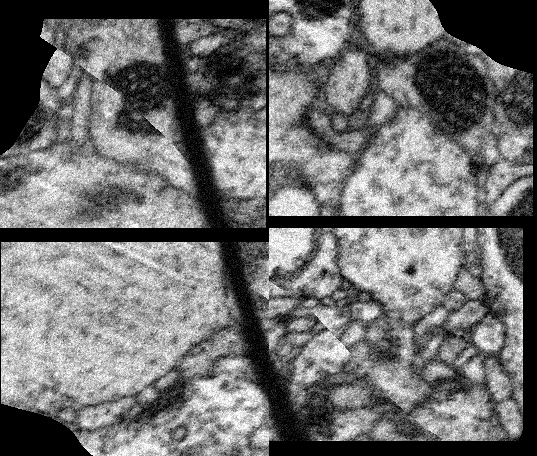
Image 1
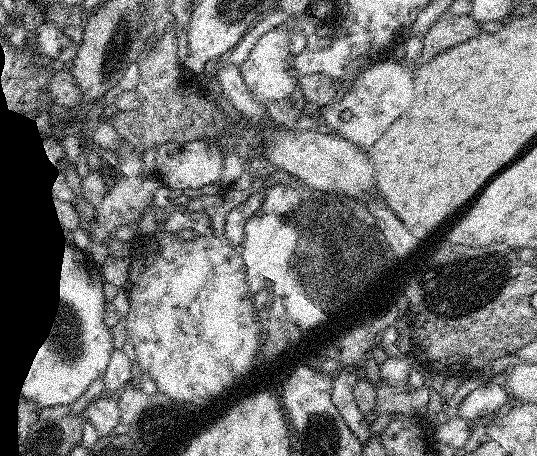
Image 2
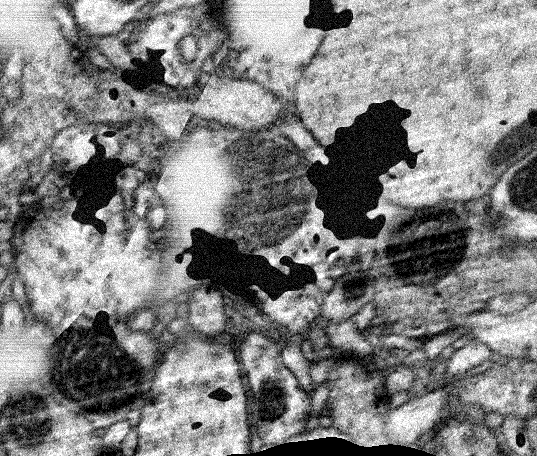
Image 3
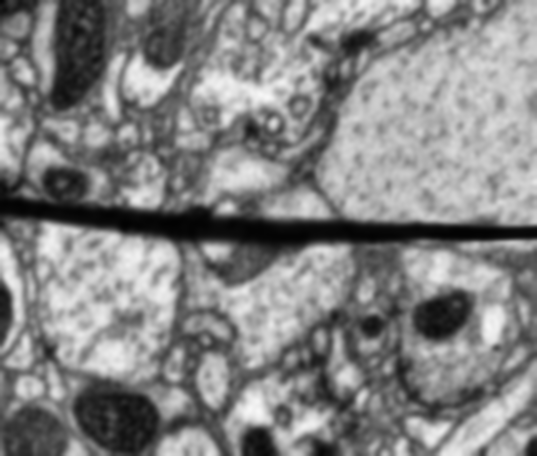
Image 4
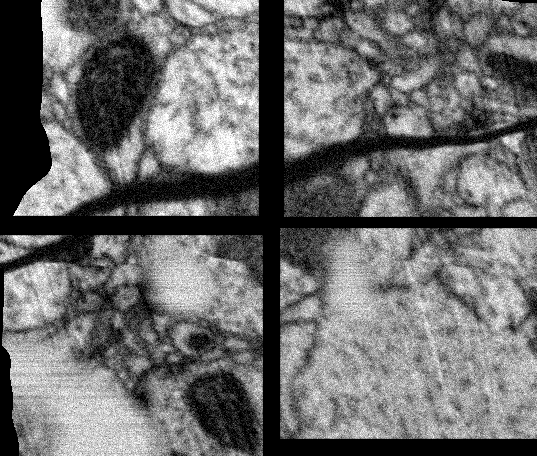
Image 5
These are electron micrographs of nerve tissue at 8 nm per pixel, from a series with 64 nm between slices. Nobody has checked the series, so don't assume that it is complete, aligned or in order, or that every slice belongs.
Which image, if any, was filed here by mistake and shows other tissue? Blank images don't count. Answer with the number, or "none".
none

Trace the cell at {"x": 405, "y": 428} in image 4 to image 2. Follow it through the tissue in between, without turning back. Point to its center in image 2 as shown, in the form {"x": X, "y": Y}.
{"x": 490, "y": 399}

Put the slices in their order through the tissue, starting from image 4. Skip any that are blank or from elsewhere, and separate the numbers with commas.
4, 1, 5, 2, 3

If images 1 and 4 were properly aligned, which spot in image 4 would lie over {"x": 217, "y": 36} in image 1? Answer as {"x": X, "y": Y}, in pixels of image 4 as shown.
{"x": 339, "y": 425}

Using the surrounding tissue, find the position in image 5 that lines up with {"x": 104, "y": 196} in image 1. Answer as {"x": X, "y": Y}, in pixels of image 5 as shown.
{"x": 342, "y": 433}

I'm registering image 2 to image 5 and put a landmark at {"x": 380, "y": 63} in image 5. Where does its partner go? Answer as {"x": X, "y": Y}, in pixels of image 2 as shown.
{"x": 144, "y": 216}

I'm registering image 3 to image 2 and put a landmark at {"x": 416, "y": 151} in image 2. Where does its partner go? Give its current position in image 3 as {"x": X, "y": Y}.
{"x": 337, "y": 84}

